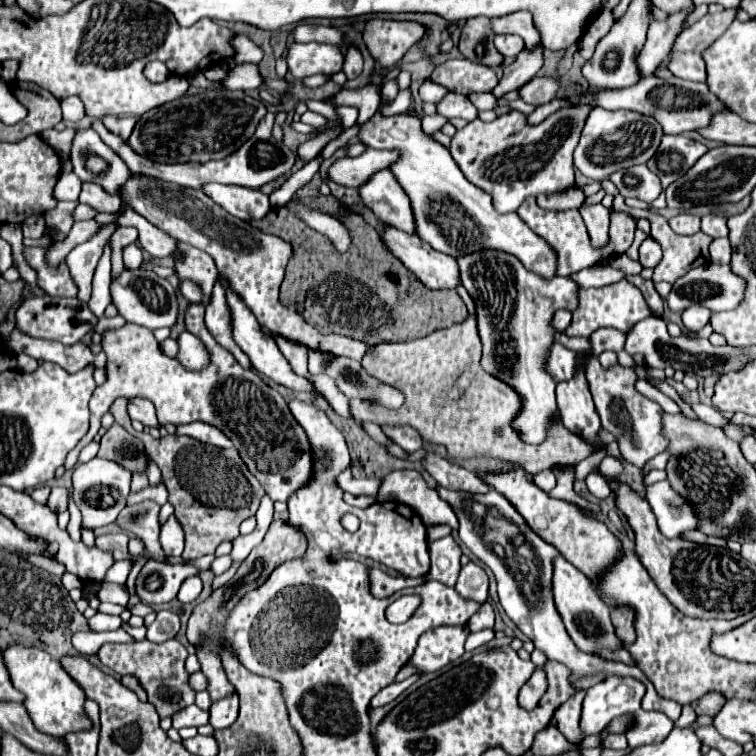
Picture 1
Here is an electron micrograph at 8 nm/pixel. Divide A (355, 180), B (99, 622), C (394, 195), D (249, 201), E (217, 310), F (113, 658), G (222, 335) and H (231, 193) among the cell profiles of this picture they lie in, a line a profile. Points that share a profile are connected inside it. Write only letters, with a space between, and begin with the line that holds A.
A
B
C
D H
E G
F

